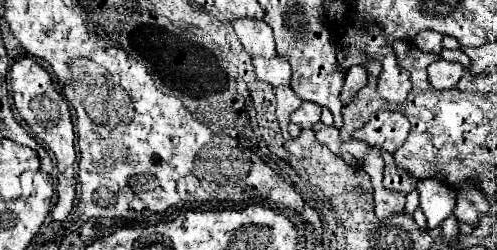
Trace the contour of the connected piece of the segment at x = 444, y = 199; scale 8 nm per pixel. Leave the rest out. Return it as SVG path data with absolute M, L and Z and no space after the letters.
M419 180L417 192L419 192L419 208L427 218L429 230L441 226L441 222L449 218L455 208L455 190L437 180Z

